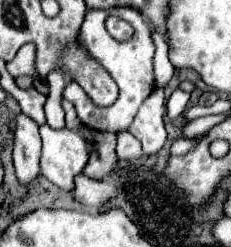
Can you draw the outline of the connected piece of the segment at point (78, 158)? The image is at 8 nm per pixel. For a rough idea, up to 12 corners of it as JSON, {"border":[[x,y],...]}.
{"border":[[42,126],[40,172],[68,192],[84,170],[78,132]]}

